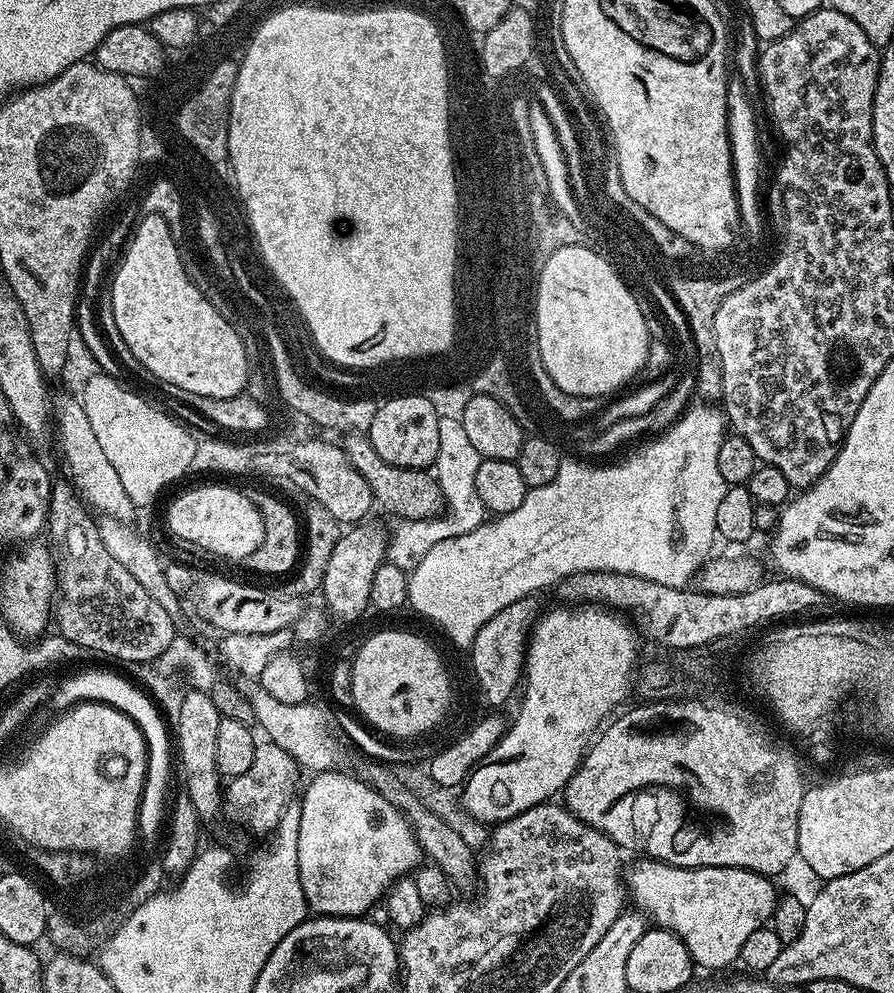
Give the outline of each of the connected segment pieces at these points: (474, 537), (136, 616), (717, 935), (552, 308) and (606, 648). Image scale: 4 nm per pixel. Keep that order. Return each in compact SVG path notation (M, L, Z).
M696 402L688 406L683 415L680 415L663 432L645 439L641 448L636 448L621 464L609 462L604 469L588 469L576 464L564 464L558 466L558 474L554 474L551 482L546 482L546 486L530 488L526 498L522 498L522 506L518 510L501 512L495 518L485 519L484 523L478 525L470 534L458 534L458 538L446 538L446 542L440 542L430 550L425 559L422 560L420 571L417 572L417 579L413 581L413 597L416 606L422 612L427 612L433 619L440 620L448 632L461 643L467 643L474 639L474 634L498 614L498 610L506 610L510 602L529 599L532 592L540 592L543 588L559 585L561 580L574 574L583 572L613 572L614 574L630 574L638 578L646 578L650 582L658 582L662 586L671 588L687 589L692 580L692 575L699 573L704 565L708 563L713 555L712 547L718 544L716 535L716 523L718 522L718 506L722 503L722 494L730 485L722 478L722 473L718 471L718 450L722 450L722 442L730 425L727 416L724 415L723 407L712 402Z
M63 478L63 480L55 479L51 488L51 498L48 503L48 523L46 525L46 536L49 536L48 545L52 549L52 554L55 558L55 568L56 568L56 589L57 595L54 600L54 624L57 624L57 631L59 635L66 637L68 641L74 642L83 651L88 652L92 650L100 654L104 654L110 658L114 658L120 662L128 662L130 664L144 664L146 662L155 663L159 661L160 657L168 650L168 646L172 644L172 640L178 635L177 623L170 618L169 614L166 613L165 609L161 607L159 602L151 595L148 591L136 580L136 577L128 571L125 566L121 565L115 557L111 556L111 553L107 551L104 544L102 543L102 538L100 538L97 521L91 514L91 511L86 507L84 500L82 500L72 485L69 479Z
M637 859L637 864L626 872L626 892L639 911L646 914L653 925L670 930L682 938L686 950L690 950L693 965L704 968L728 968L740 959L740 951L746 938L754 930L765 927L771 921L776 908L778 891L771 879L742 868L679 868L663 864L661 860Z
M564 242L546 258L536 282L535 318L538 350L546 374L550 374L550 378L554 378L554 382L558 382L566 394L611 397L623 389L620 387L627 380L634 379L642 372L646 365L650 335L638 302L621 276L608 272L608 264L604 264L604 260L596 260L592 252L580 252L580 248L568 246Z
M576 602L571 606L560 607L564 608L550 609L545 616L543 613L533 624L528 637L528 646L524 653L524 667L522 669L522 692L524 688L524 697L520 700L520 709L517 710L516 717L510 720L510 723L505 727L503 738L480 759L480 763L468 773L462 785L462 793L464 792L464 798L462 794L462 808L472 815L478 823L487 826L501 824L502 821L514 818L534 806L551 801L555 797L552 796L555 792L556 795L563 793L565 786L570 782L570 778L580 767L580 761L583 760L584 754L588 751L594 737L597 735L598 729L621 707L619 704L627 698L628 691L632 688L632 671L636 668L636 636L638 637L638 632L631 619L615 610L609 610L601 605L587 602Z

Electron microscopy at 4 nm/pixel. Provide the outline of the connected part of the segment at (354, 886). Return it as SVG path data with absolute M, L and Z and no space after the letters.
M343 770L315 773L298 800L300 822L298 824L298 874L302 882L302 894L309 909L316 916L363 917L375 900L383 901L389 888L397 880L407 877L421 863L420 842L413 825L400 809L364 783L355 775L347 776Z

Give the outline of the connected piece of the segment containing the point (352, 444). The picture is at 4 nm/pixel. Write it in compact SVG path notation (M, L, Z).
M349 432L343 437L342 447L346 458L366 478L366 486L370 486L373 501L380 504L392 515L401 520L428 520L432 516L441 515L444 511L444 495L440 489L440 481L431 471L422 468L403 468L384 461L374 450L363 432Z

